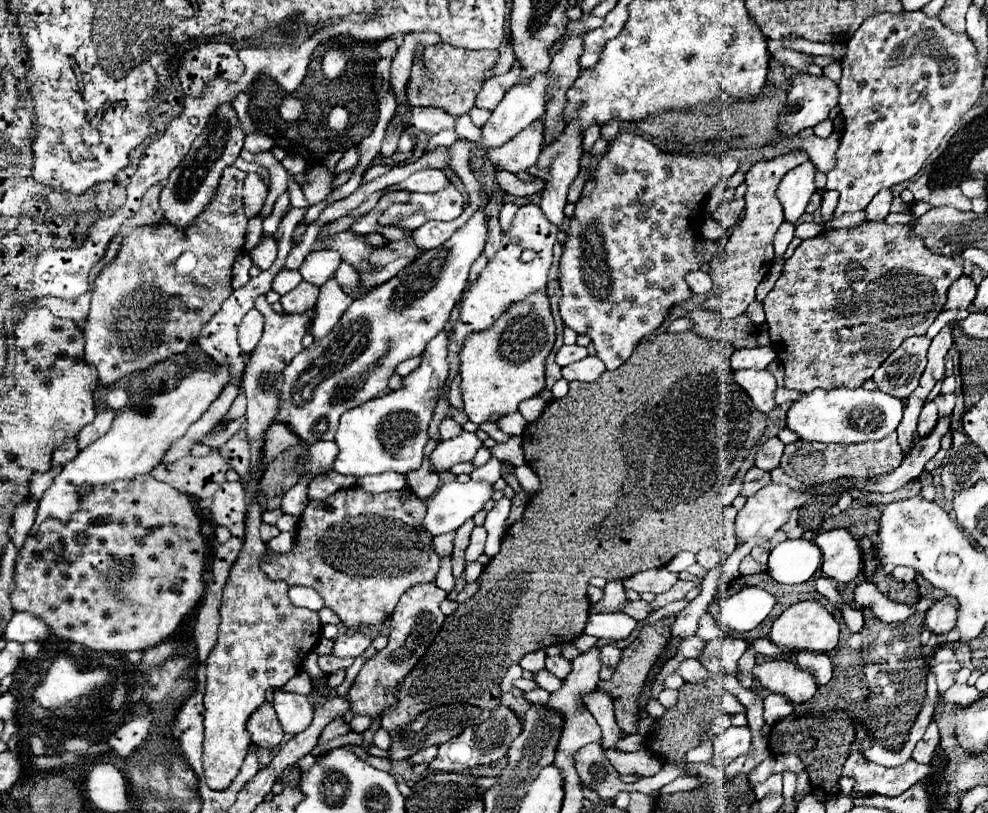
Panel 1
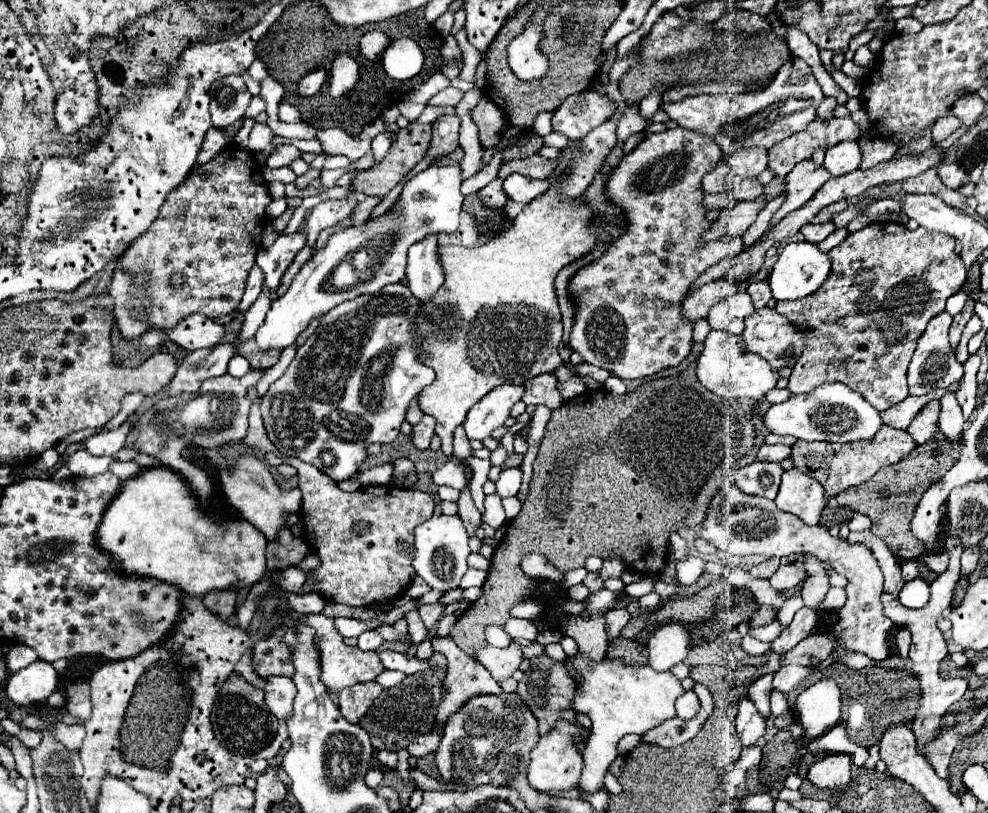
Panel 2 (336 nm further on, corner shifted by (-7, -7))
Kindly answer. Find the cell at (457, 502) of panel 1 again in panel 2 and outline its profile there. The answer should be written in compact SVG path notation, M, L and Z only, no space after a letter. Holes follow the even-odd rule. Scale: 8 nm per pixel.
M436 513L432 519L416 527L416 555L412 567L416 575L420 575L434 591L450 591L460 585L460 579L468 569L466 565L468 555L470 555L468 533L458 515L448 517Z

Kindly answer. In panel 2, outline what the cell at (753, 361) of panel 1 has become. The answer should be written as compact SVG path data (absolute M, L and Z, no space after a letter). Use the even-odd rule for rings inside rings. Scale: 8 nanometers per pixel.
M762 307L756 309L748 319L746 319L746 329L742 333L748 349L756 355L760 355L762 359L766 359L772 367L772 371L780 371L782 367L794 367L796 359L800 357L802 349L804 349L804 335L800 329L796 329L786 317L782 317L780 313L776 313L776 309L770 307Z

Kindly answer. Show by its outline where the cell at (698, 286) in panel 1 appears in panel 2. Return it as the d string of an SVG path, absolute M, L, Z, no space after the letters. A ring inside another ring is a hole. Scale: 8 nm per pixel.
M738 291L732 297L716 303L708 313L708 323L712 329L722 329L732 335L742 335L744 319L752 315L754 305L746 291Z

